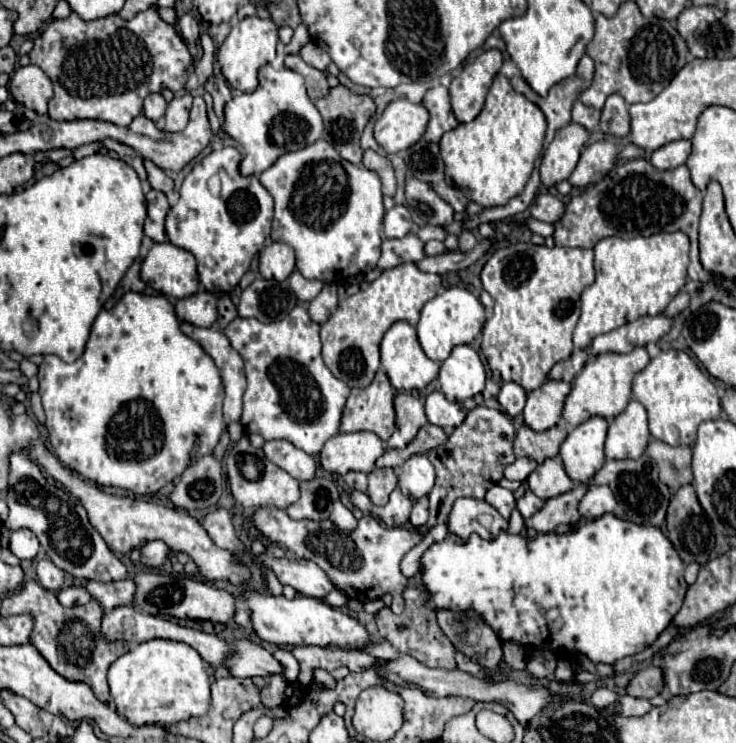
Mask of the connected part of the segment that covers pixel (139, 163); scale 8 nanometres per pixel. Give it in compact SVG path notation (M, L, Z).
M105 139L103 145L105 145L109 151L115 151L115 153L119 155L119 159L123 159L127 165L131 165L131 167L137 171L137 175L139 175L141 181L147 181L147 171L145 171L145 167L143 167L143 157L141 157L135 149L127 147L127 145L123 145L123 143L117 143L117 141L113 141L113 139Z

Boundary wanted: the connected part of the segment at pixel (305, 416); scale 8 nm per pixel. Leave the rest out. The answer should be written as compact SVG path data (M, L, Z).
M297 305L285 319L261 323L235 317L223 333L245 361L247 389L243 395L241 425L263 439L287 439L307 455L317 457L327 439L339 433L341 413L349 387L339 381L321 359L319 325Z

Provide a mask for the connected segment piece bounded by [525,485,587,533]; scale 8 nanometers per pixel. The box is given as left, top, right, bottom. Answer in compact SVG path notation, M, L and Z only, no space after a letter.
M577 485L573 491L547 499L545 505L541 507L541 511L537 511L533 517L525 519L525 527L537 529L537 533L545 533L545 531L555 529L557 525L575 525L581 519L577 505L579 505L581 497L585 495L585 491L587 491L585 485Z

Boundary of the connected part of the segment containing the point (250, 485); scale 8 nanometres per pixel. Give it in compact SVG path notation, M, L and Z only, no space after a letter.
M243 437L239 443L235 443L227 451L227 477L229 477L231 495L243 507L277 507L277 509L285 509L287 505L291 505L299 499L299 481L293 479L287 471L283 471L275 463L267 461L265 453L261 449L251 447L247 437Z

